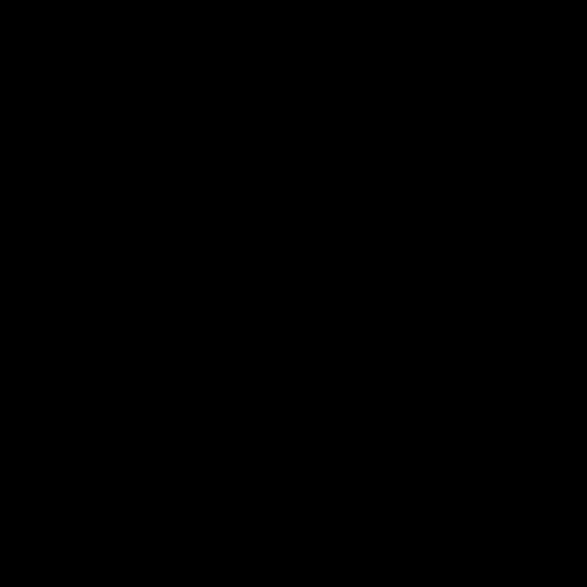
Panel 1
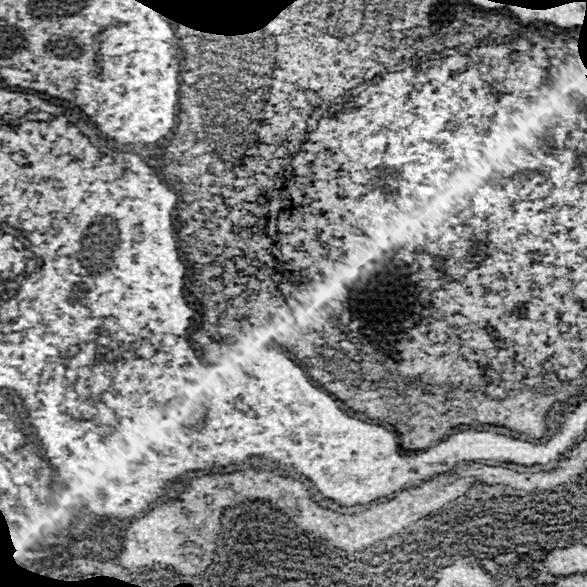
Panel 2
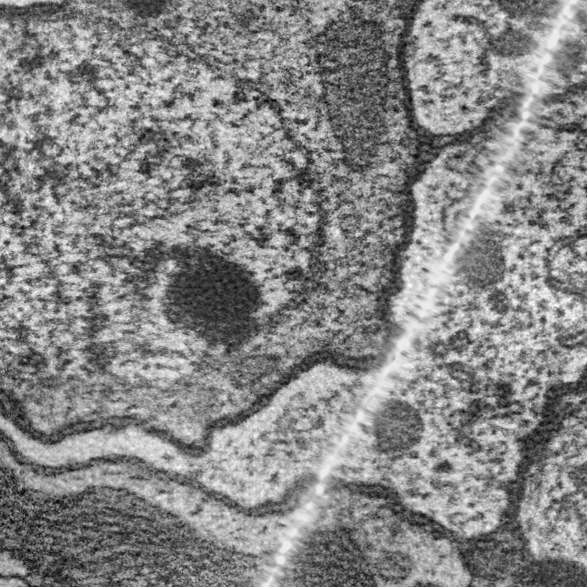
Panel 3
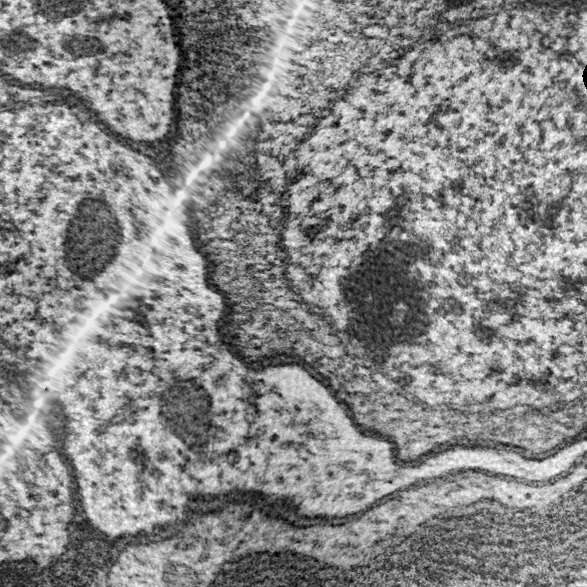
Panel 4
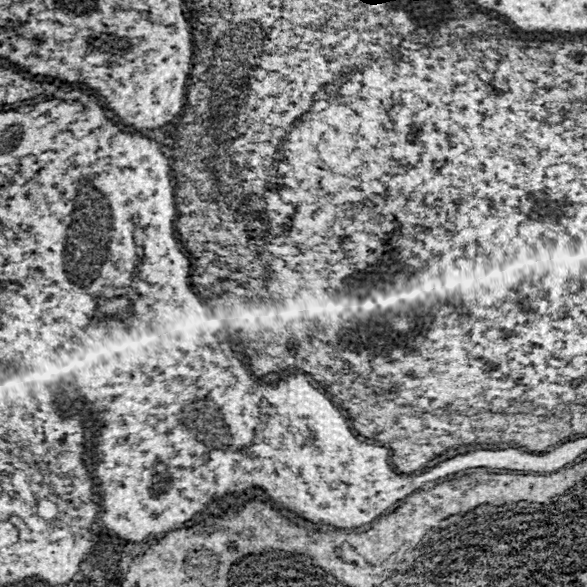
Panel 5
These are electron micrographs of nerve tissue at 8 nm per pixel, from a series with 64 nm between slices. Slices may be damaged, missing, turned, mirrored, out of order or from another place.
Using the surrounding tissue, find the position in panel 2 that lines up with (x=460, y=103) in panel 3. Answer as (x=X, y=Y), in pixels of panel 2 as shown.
(x=124, y=109)

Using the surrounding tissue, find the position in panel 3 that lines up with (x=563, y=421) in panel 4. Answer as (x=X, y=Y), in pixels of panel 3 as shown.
(x=19, y=400)

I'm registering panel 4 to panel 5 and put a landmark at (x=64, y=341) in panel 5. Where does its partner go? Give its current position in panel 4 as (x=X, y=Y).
(x=63, y=327)

